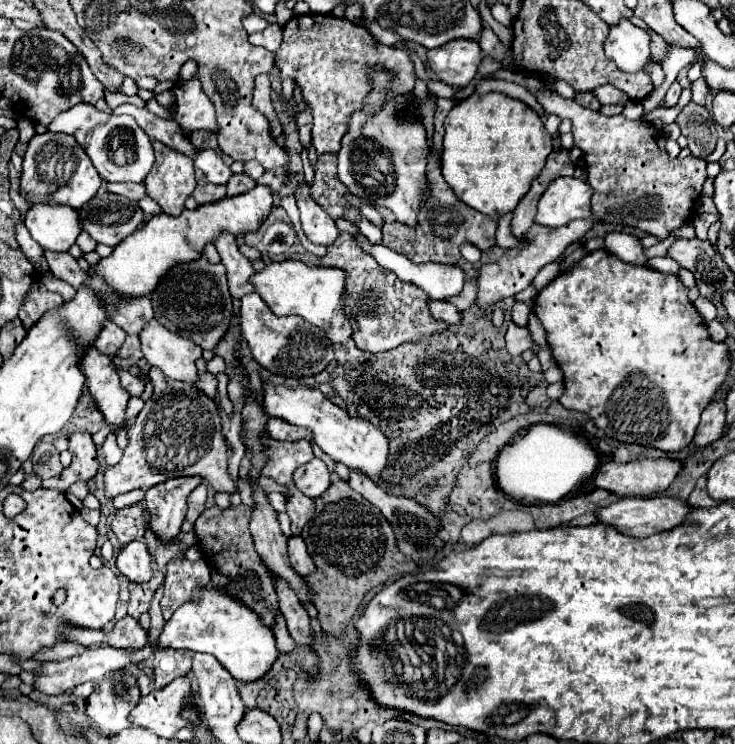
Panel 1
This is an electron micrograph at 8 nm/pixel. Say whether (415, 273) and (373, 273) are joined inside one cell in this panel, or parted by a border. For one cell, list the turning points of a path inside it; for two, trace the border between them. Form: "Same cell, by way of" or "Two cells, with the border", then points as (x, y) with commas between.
Two cells, with the border (366, 255), (372, 256), (380, 266), (394, 272), (400, 280), (415, 284), (424, 291)

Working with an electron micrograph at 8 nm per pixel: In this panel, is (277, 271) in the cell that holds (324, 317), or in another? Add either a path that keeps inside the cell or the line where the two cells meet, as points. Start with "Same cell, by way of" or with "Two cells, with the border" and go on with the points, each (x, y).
Same cell, by way of (315, 311)

